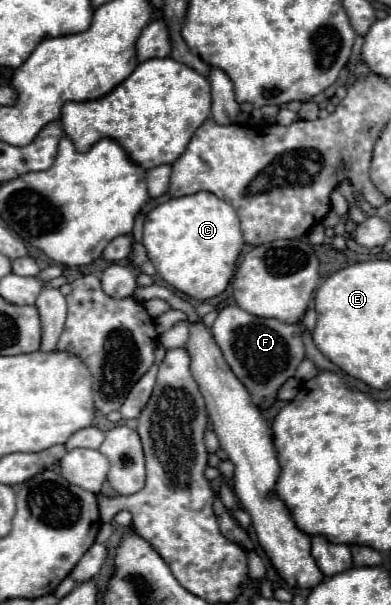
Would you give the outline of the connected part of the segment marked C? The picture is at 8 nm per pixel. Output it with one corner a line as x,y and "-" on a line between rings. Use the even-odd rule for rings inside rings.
196,192
170,198
148,212
142,244
158,276
194,300
208,300
222,294
236,268
244,240
236,210
210,192

